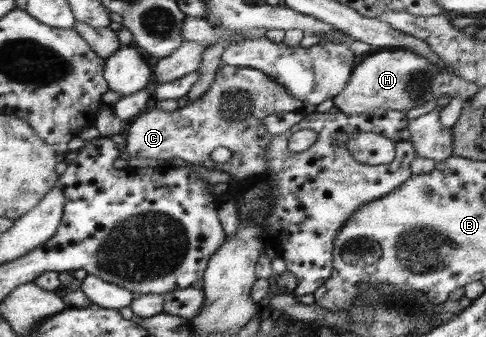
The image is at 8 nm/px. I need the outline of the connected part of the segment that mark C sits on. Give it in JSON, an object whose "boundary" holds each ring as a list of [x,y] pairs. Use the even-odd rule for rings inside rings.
{"boundary":[[[224,65],[217,71],[211,87],[186,106],[173,112],[155,108],[130,121],[125,149],[131,158],[179,158],[193,166],[220,170],[231,175],[235,181],[241,181],[266,171],[269,139],[265,139],[263,119],[276,111],[303,111],[306,105],[259,69]],[[218,147],[231,150],[233,156],[227,163],[217,165],[211,159],[211,153]]]}

